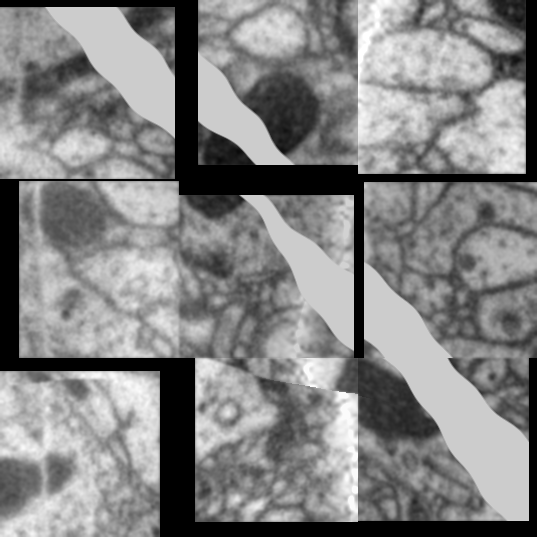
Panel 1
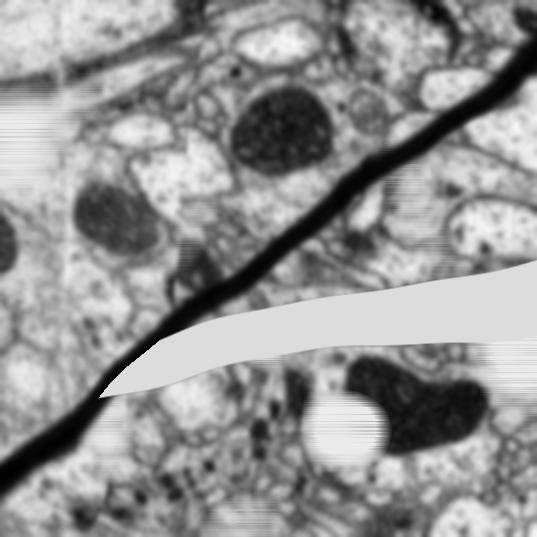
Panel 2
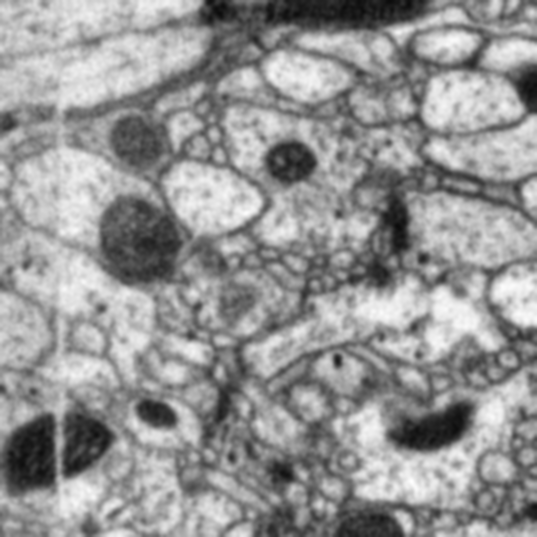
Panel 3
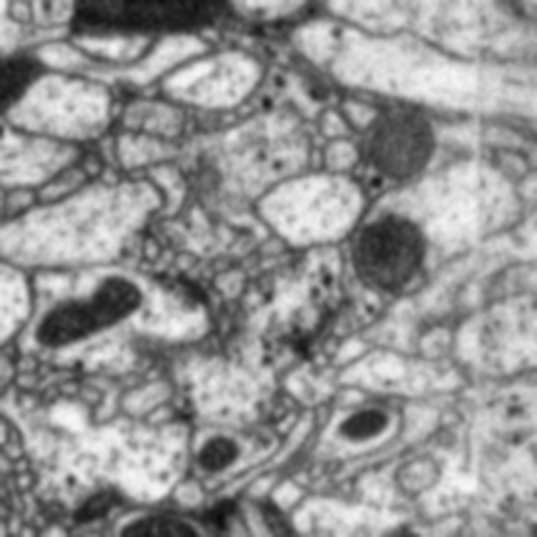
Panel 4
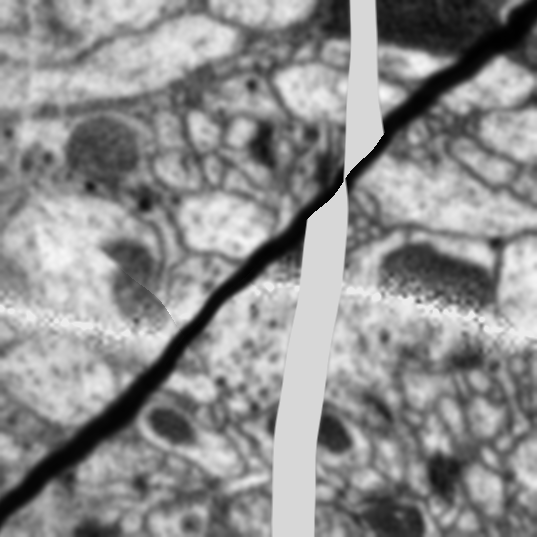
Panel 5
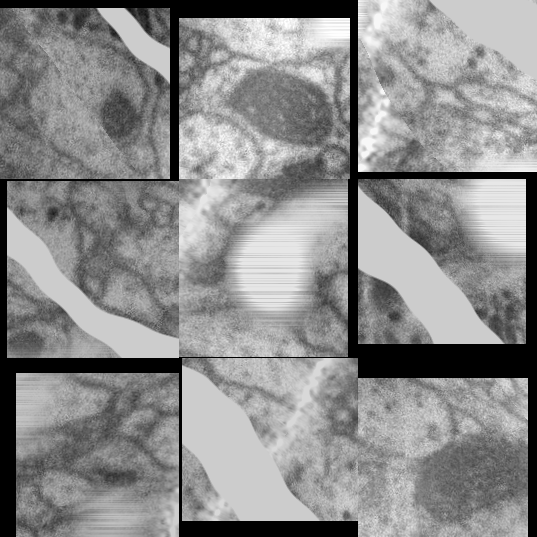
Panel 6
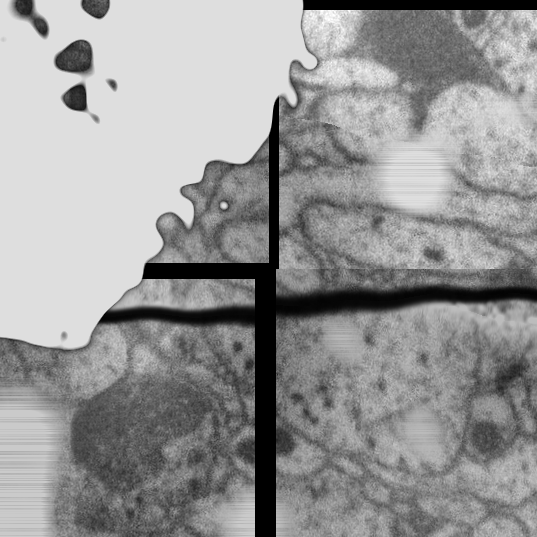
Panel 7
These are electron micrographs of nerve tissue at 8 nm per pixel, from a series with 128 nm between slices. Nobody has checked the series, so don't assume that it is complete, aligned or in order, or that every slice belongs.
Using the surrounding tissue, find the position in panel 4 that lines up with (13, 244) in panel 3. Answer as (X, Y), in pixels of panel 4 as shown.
(523, 244)

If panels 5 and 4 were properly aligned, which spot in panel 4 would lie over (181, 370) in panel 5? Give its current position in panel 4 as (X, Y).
(337, 376)

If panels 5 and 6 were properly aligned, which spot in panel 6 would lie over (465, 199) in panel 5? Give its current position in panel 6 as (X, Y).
(287, 29)

